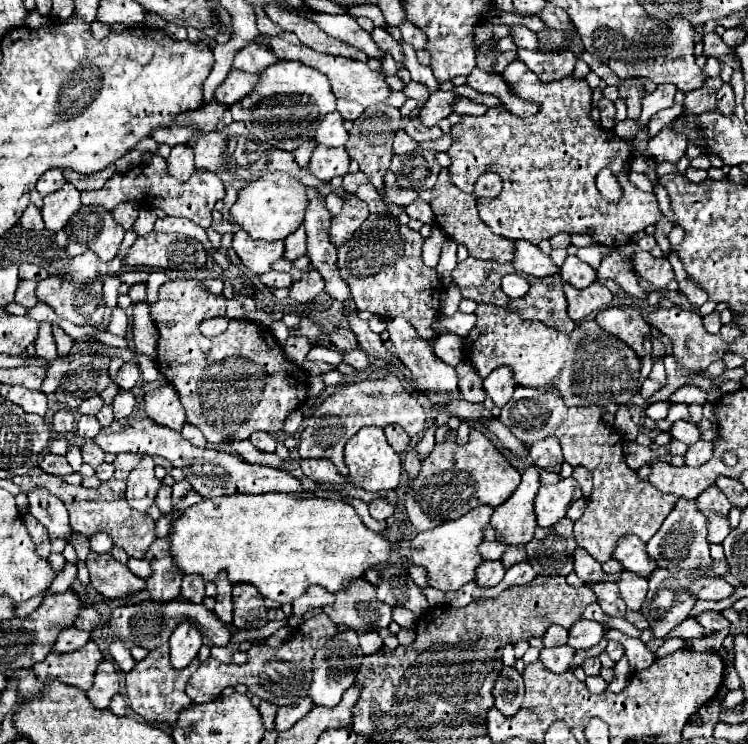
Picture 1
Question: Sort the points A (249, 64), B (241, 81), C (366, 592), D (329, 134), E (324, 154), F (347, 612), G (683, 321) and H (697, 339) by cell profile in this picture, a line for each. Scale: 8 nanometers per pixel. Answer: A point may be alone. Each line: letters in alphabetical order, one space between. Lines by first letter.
A
B
C F
D
E
G H

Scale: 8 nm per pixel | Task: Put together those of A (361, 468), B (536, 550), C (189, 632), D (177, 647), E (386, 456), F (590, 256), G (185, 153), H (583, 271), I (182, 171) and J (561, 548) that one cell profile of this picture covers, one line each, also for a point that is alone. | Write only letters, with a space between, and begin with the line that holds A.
A E
B J
C D
F
G I
H

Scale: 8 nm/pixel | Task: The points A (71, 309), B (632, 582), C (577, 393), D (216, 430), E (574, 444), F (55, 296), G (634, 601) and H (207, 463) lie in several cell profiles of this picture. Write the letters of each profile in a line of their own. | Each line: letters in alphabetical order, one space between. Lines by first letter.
A F
B G
C
D
E
H

